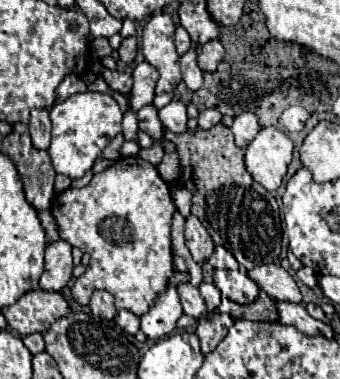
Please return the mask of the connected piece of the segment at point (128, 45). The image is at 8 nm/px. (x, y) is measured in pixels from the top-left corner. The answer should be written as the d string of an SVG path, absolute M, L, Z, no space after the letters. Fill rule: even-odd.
M131 36L131 38L125 38L125 40L121 42L119 56L121 56L121 60L123 60L125 64L131 64L131 62L135 60L135 56L137 56L137 40L135 40L133 36Z

